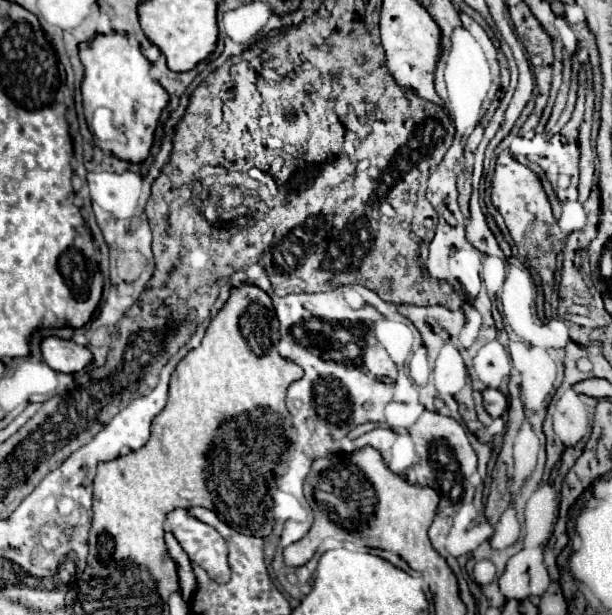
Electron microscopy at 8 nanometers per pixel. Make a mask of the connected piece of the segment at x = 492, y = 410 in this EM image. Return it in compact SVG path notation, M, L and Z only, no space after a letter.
M487 388L487 390L483 390L483 406L491 418L499 418L507 410L507 398L499 390Z

